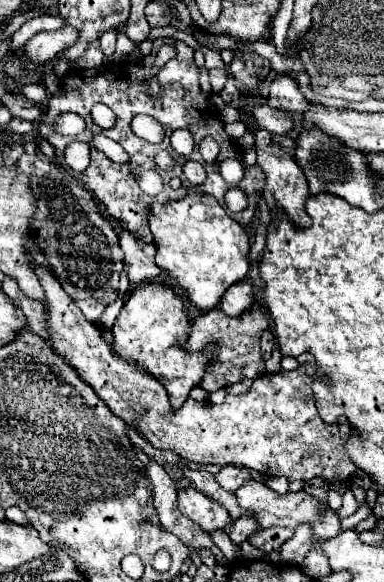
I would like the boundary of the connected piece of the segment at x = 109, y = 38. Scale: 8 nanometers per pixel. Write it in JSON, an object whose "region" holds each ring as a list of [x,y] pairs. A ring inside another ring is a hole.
{"region":[[[106,30],[100,38],[100,48],[102,50],[110,50],[110,54],[114,54],[116,48],[116,30]]]}

